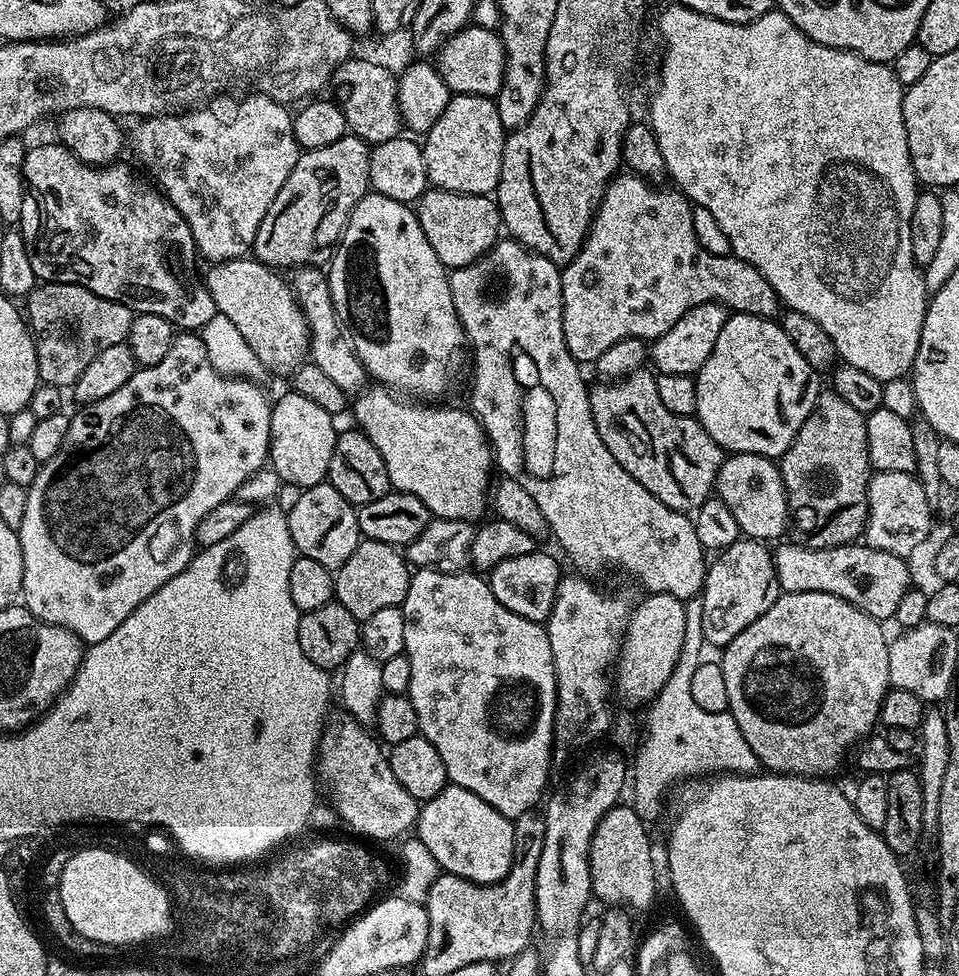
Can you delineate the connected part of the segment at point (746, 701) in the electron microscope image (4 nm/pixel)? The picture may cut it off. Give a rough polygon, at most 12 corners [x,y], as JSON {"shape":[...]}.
{"shape":[[781,592],[719,657],[770,772],[828,778],[873,735],[885,625]]}

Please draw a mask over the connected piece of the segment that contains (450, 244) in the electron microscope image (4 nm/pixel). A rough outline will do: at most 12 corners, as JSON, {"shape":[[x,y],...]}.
{"shape":[[429,187],[414,211],[448,270],[502,236],[491,195]]}

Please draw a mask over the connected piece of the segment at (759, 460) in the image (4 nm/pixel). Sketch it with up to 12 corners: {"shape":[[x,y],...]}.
{"shape":[[731,453],[715,495],[749,540],[790,528],[775,459]]}

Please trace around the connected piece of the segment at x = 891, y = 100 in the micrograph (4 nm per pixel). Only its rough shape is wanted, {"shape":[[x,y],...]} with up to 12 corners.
{"shape":[[682,2],[665,173],[843,363],[930,293],[888,64]]}

